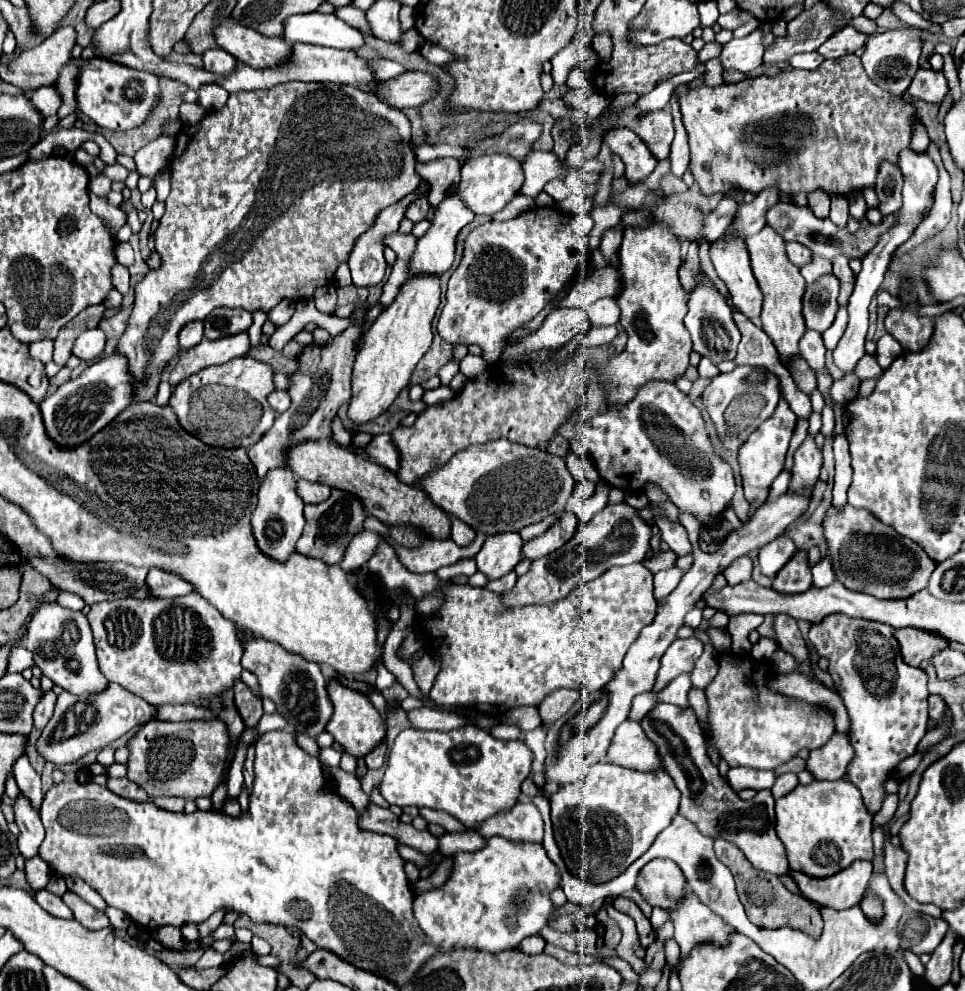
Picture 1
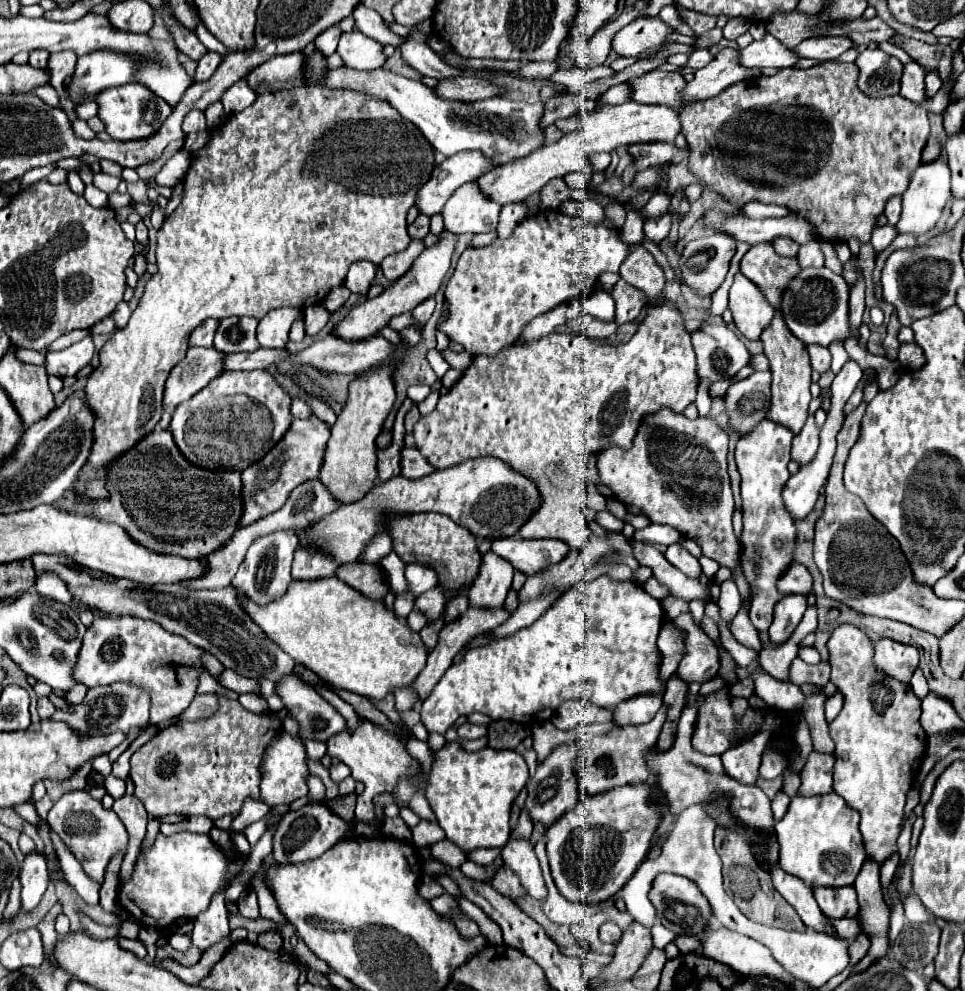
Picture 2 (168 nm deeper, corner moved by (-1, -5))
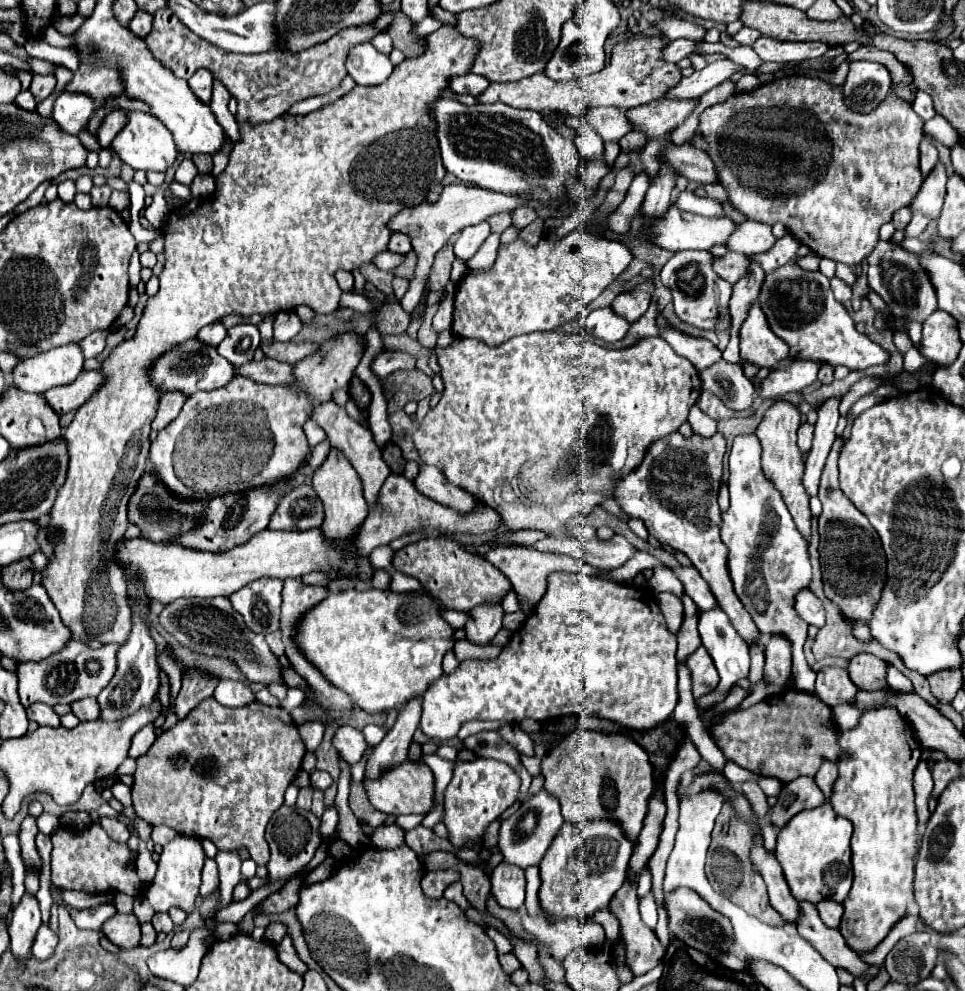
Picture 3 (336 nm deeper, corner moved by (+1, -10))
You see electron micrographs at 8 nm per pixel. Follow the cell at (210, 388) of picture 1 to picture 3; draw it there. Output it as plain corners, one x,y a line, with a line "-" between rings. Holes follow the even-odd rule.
353,331
339,333
337,337
331,337
321,345
321,351
313,357
307,357
293,365
293,375
297,385
261,385
253,383
251,379
235,377
231,383
215,389
215,391
201,391
187,397
181,415
165,427
157,435
157,439
151,443
149,449
149,471
157,473
157,481
167,487
171,495
177,499
189,501
209,501
223,493
237,493
237,491
249,491
263,485
275,485
283,483
285,479
291,479
297,469
305,463
305,459
311,455
303,425
309,421
311,411
331,401
333,391
345,389
349,379
355,373
355,367
361,359
361,345
359,335

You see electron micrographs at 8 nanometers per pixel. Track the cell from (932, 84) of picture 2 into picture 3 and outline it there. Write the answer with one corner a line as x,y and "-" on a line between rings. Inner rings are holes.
917,91
917,95
915,95
915,103
913,103
913,111
915,111
923,121
935,117
933,101
929,99
929,95
927,95
925,91

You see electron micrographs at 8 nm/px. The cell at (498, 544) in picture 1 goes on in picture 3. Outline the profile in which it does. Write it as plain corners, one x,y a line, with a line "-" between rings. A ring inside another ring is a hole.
481,605
469,613
465,625
465,639
475,645
491,645
493,637
501,629
503,609
501,605

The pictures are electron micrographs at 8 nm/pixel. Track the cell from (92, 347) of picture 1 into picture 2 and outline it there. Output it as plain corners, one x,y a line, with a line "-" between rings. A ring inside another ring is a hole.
87,336
81,342
65,348
63,352
49,352
47,358
47,372
55,376
73,376
77,370
87,366
95,354
93,338

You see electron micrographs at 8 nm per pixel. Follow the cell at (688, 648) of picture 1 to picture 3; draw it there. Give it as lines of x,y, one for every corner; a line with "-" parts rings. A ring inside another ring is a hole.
699,647
695,653
691,653
687,657
687,667
691,669
691,675
693,675
695,699
711,693
717,687
717,683
719,683
717,669
713,667
713,661
709,659
709,653
703,647

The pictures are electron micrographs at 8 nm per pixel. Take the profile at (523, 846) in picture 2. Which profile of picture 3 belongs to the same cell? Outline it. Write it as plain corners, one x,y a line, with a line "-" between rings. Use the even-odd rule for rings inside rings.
499,863
491,873
491,897
505,909
519,909
525,903
525,873
519,867

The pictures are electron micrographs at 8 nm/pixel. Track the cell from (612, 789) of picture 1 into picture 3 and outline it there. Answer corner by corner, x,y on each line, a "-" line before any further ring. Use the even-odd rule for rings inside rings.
601,819
587,825
563,823
539,863
539,903
549,917
549,923
555,925
567,917
585,919
595,911
605,909
617,887
621,887
627,877
631,855
633,845
613,821

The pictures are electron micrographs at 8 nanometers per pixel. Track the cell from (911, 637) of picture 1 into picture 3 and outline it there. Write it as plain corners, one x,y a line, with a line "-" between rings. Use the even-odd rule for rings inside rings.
859,653
855,655
849,665
847,673
851,681
863,689
863,691
879,691
885,687
885,673
887,673
887,663
875,655

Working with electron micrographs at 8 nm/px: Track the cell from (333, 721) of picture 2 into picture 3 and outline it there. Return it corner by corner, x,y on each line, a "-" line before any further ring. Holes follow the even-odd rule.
341,725
335,733
335,739
333,739
333,745
337,747
341,759
347,763
347,765
355,765
361,761
361,757
365,755
365,751
369,749
363,733
351,725

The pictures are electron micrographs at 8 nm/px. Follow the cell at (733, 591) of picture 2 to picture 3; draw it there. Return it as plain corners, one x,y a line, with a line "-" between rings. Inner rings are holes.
717,607
717,611
701,613
701,617
699,617
699,635
701,635
703,647
709,651
711,659
713,659
717,671
719,671
719,677
721,677
717,689
709,697
719,697
723,701
727,689
731,689
733,685
737,685
739,681
743,681
743,679
749,677
749,667
751,667
749,647
737,635
737,631
733,631
733,625
729,623
729,619
725,619
725,613
721,611
721,607

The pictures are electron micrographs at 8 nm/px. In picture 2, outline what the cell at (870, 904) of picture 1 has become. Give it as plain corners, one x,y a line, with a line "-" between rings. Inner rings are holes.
867,858
861,872
855,880
855,890
859,896
859,914
857,922
861,926
861,932
869,936
871,948
869,952
859,960
855,973
863,972
873,960
887,956
889,950
889,906
881,892
881,880
879,880
879,864
873,858

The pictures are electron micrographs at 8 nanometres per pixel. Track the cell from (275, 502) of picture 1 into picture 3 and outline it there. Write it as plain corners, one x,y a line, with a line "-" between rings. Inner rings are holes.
265,577
245,585
241,591
233,593
231,605
243,617
245,625
253,633
269,635
279,631
279,609
281,609
281,589
283,581

